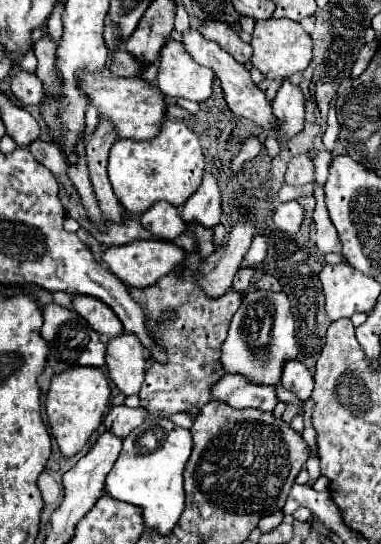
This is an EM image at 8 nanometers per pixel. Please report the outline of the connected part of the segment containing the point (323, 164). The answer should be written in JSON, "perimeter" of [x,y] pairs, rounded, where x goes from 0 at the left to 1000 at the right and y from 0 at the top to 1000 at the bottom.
{"perimeter":[[[832,248],[832,252],[827,252],[827,270],[822,270],[822,278],[832,281],[832,289],[827,289],[827,314],[832,314],[832,322],[827,322],[827,333],[848,340],[848,336],[858,333],[858,322],[864,322],[869,281],[853,274],[853,267],[848,267],[843,252],[848,252],[848,248]]]}

